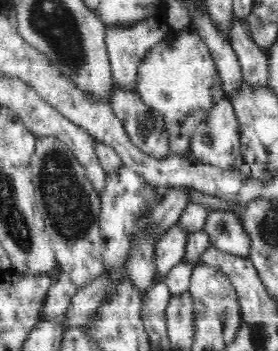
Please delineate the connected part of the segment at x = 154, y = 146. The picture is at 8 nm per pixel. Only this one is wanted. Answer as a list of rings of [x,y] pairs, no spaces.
[[[114,85],[112,96],[113,99],[110,99],[110,107],[114,115],[121,121],[132,145],[141,150],[143,154],[147,154],[157,160],[170,157],[169,139],[167,139],[165,133],[165,119],[162,119],[159,115],[155,115],[153,111],[149,111],[149,108],[145,106],[143,100],[137,95],[137,89],[125,91],[123,88]]]

